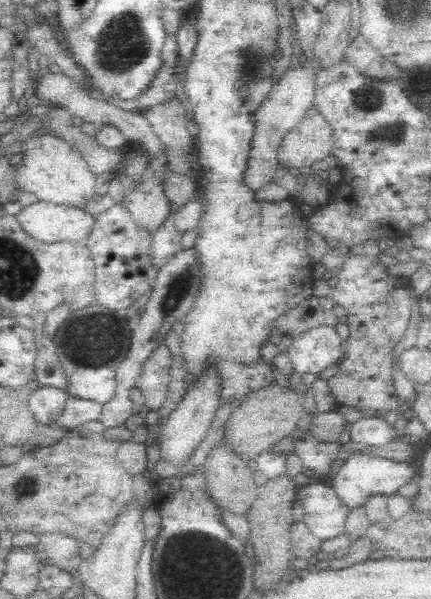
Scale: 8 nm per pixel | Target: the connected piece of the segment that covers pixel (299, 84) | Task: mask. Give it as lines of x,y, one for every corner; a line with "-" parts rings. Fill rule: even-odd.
292,64
280,82
273,84
270,92
266,94
260,107
255,113
255,134
252,143
252,154
246,178
251,182
251,187
260,189
269,179
276,178
280,173
280,161
277,159
277,151
284,136
296,124
301,122
305,113
314,106
316,84
318,84
318,72
322,72
324,66
300,66
294,68

